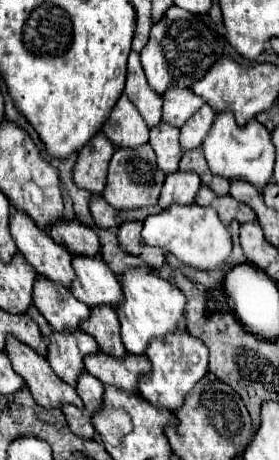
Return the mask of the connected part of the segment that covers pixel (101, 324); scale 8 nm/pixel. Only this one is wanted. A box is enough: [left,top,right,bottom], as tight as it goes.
[79,305,127,357]

